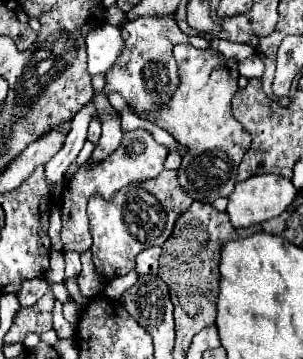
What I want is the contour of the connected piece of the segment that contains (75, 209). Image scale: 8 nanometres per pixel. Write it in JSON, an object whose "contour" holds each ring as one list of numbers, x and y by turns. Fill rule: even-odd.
{"contour":[[130,130,126,132,126,138,122,140,122,146,110,154,106,160,96,162,96,164,84,164,82,168,78,166,78,170,74,172,74,176,66,182,64,190,62,190,62,230,61,241,64,250,74,250,82,253,90,250,92,246,92,236,88,230,88,214,86,214,86,206,88,200,92,196,100,196,106,202,114,200,114,194,120,188,126,188,128,184,134,182,146,182,156,178,162,170,164,170,164,162,166,162,168,150,158,144,146,130]]}

